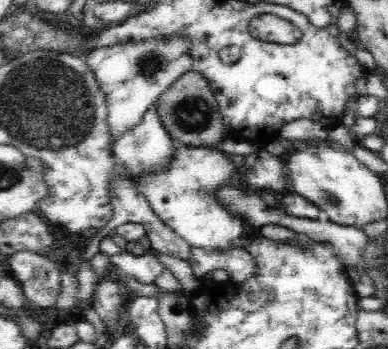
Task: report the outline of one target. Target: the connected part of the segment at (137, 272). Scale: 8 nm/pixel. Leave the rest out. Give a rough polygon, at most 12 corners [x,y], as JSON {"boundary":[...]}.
{"boundary":[[151,248],[109,255],[125,276],[155,284],[166,269]]}

